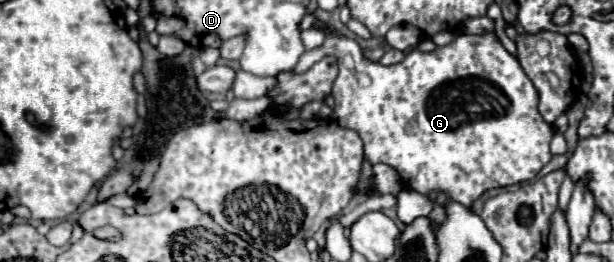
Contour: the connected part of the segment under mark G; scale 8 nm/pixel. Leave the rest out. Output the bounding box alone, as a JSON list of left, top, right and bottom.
[302,28,554,208]

